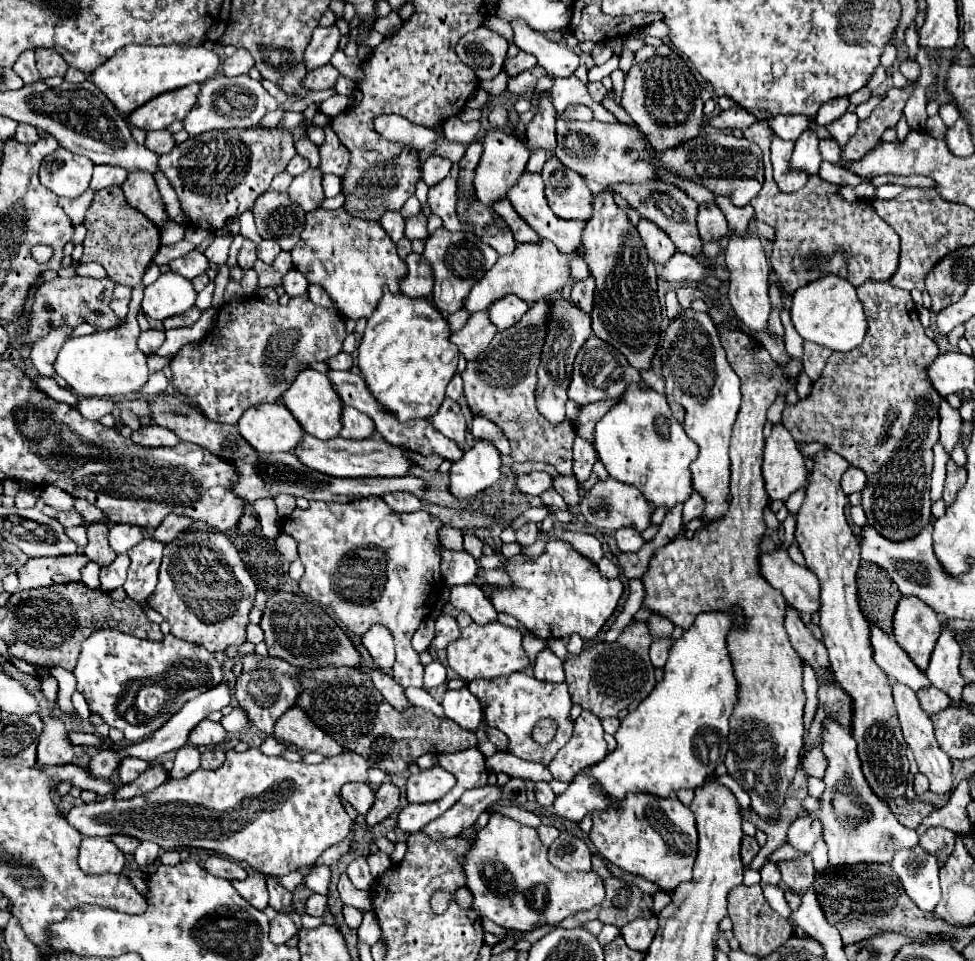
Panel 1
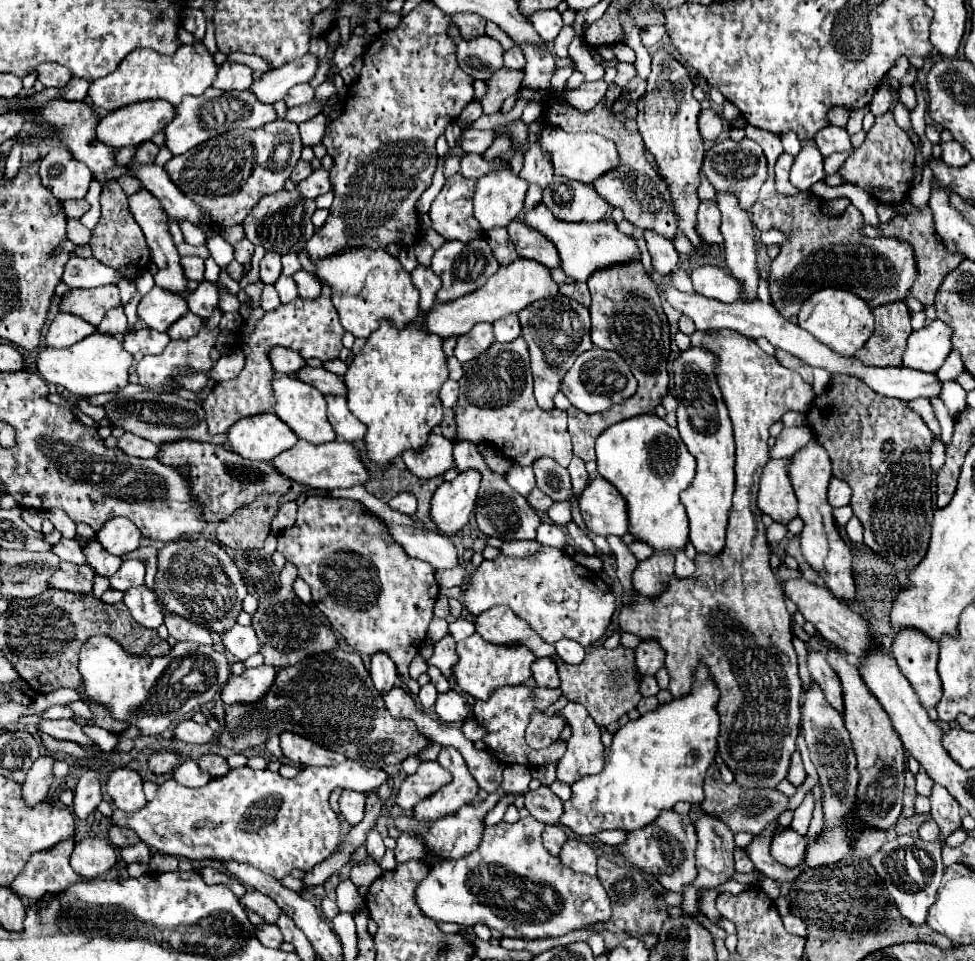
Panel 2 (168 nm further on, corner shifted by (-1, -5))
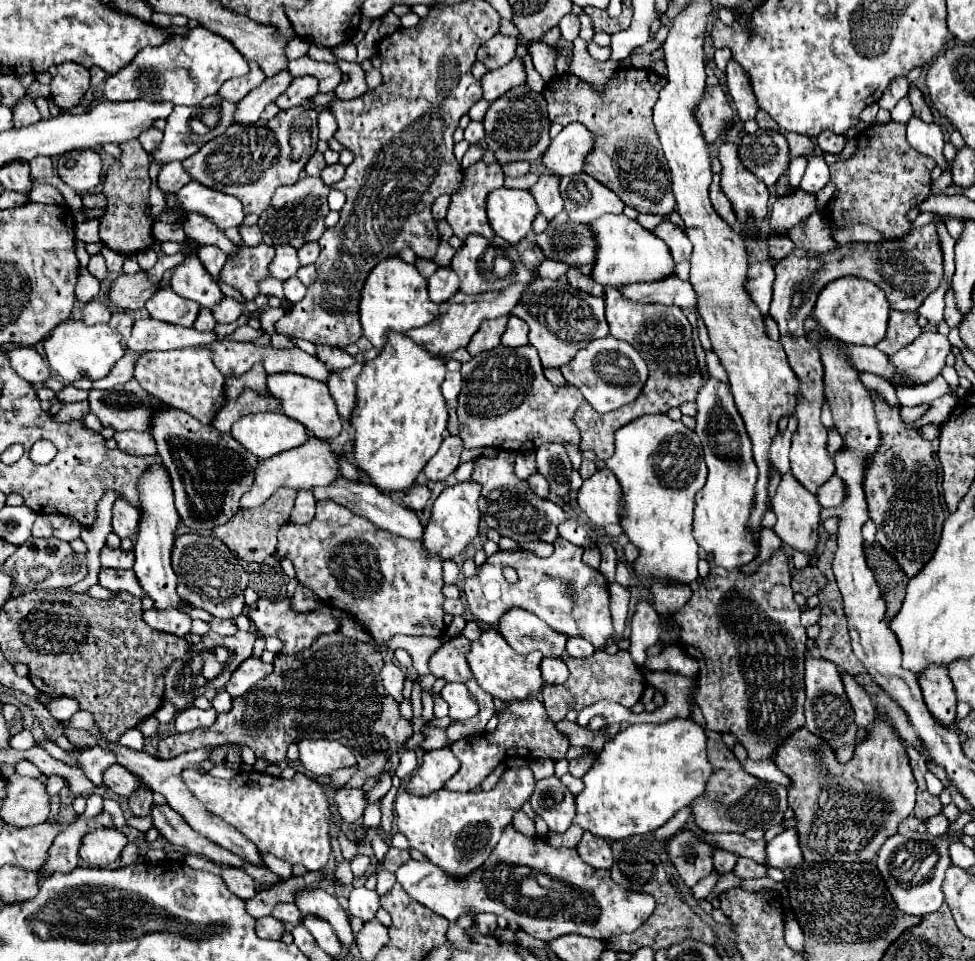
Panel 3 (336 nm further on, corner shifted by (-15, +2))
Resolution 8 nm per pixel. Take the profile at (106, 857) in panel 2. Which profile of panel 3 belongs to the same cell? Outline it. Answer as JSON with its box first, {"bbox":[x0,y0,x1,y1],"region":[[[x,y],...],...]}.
{"bbox":[80,828,128,868],"region":[[[92,828],[80,846],[80,858],[94,868],[108,868],[108,864],[120,858],[120,852],[128,844],[126,834],[120,828]]]}

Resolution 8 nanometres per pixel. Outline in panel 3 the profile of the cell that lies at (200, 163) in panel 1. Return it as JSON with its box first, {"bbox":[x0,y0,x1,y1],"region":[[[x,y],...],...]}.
{"bbox":[182,106,318,214],"region":[[[296,106],[296,108],[290,108],[290,110],[282,110],[278,116],[274,116],[268,122],[258,120],[254,124],[232,124],[224,134],[206,142],[194,156],[186,158],[182,162],[184,170],[194,180],[198,180],[200,184],[204,184],[212,190],[236,196],[244,204],[246,214],[262,214],[270,206],[270,198],[272,198],[274,190],[278,186],[294,184],[298,180],[300,172],[304,170],[308,158],[316,152],[316,144],[318,144],[316,120],[318,120],[316,108]]]}

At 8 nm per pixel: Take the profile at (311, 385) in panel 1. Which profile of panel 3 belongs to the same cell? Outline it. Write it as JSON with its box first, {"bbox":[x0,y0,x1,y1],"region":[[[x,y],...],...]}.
{"bbox":[268,374,342,438],"region":[[[272,374],[272,376],[268,376],[268,392],[282,400],[282,412],[286,416],[302,422],[318,438],[334,438],[340,434],[342,418],[336,410],[336,404],[330,396],[328,386],[324,382],[312,380],[308,376],[296,376],[296,374]]]}

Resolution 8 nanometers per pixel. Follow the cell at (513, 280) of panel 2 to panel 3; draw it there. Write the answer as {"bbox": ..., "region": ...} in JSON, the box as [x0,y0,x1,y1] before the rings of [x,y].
{"bbox":[408,274,540,356],"region":[[[534,274],[534,278],[530,282],[520,282],[520,284],[512,284],[504,290],[498,292],[484,292],[484,294],[464,294],[464,292],[456,292],[450,300],[440,304],[440,314],[436,316],[436,320],[432,320],[428,326],[410,330],[408,336],[414,338],[414,342],[418,342],[420,346],[424,346],[428,352],[432,354],[442,354],[448,356],[452,354],[456,348],[466,346],[472,338],[472,334],[480,328],[482,320],[494,320],[500,316],[506,316],[512,312],[512,308],[516,306],[516,302],[520,302],[520,298],[524,296],[524,290],[528,290],[530,284],[534,284],[540,276]]]}

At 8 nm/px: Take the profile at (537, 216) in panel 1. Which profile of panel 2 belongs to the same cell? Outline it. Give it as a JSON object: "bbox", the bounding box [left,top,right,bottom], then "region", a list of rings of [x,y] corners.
{"bbox":[524,203,640,281],"region":[[[540,203],[534,211],[530,211],[524,217],[524,223],[530,225],[532,229],[538,229],[544,237],[554,241],[562,259],[562,269],[574,281],[586,281],[592,273],[610,269],[612,265],[628,265],[628,263],[640,261],[640,249],[634,237],[618,231],[616,223],[612,223],[610,219],[608,221],[602,219],[594,223],[566,223],[556,219],[550,213],[550,209],[546,209],[546,205]]]}

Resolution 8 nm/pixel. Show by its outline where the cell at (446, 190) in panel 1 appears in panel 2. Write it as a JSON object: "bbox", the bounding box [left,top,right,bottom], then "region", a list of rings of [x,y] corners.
{"bbox":[430,173,482,243],"region":[[[456,173],[446,179],[442,191],[432,201],[430,219],[432,229],[438,231],[446,241],[458,239],[462,243],[482,237],[482,227],[472,215],[472,195],[476,179],[466,179]]]}

